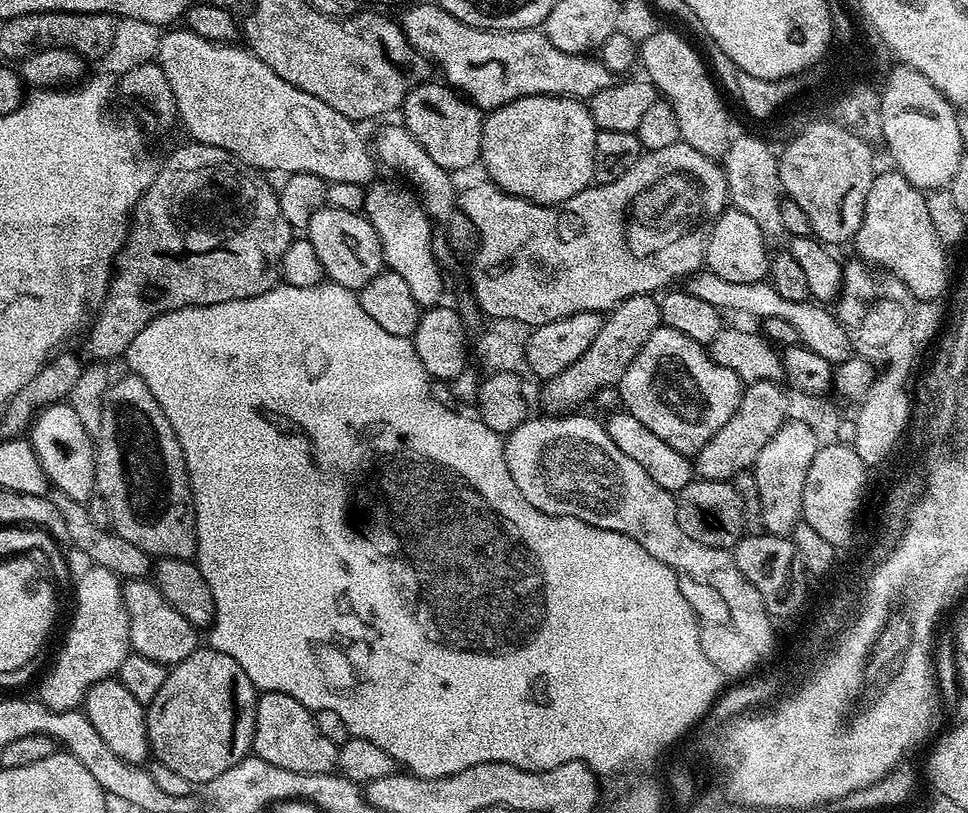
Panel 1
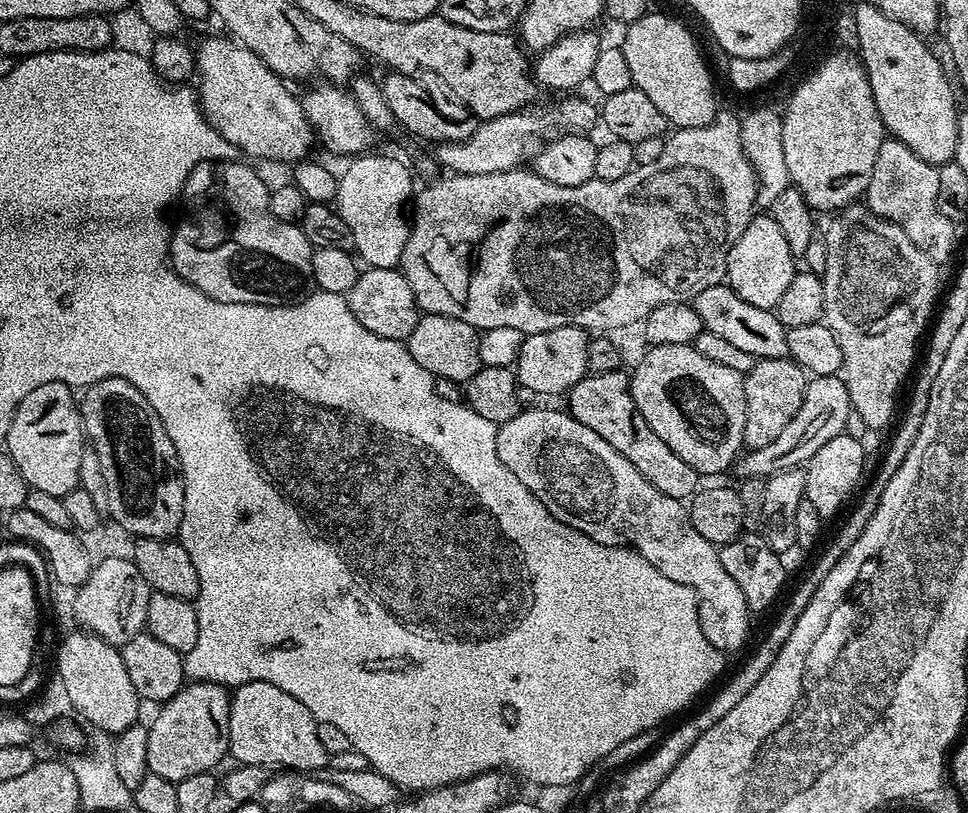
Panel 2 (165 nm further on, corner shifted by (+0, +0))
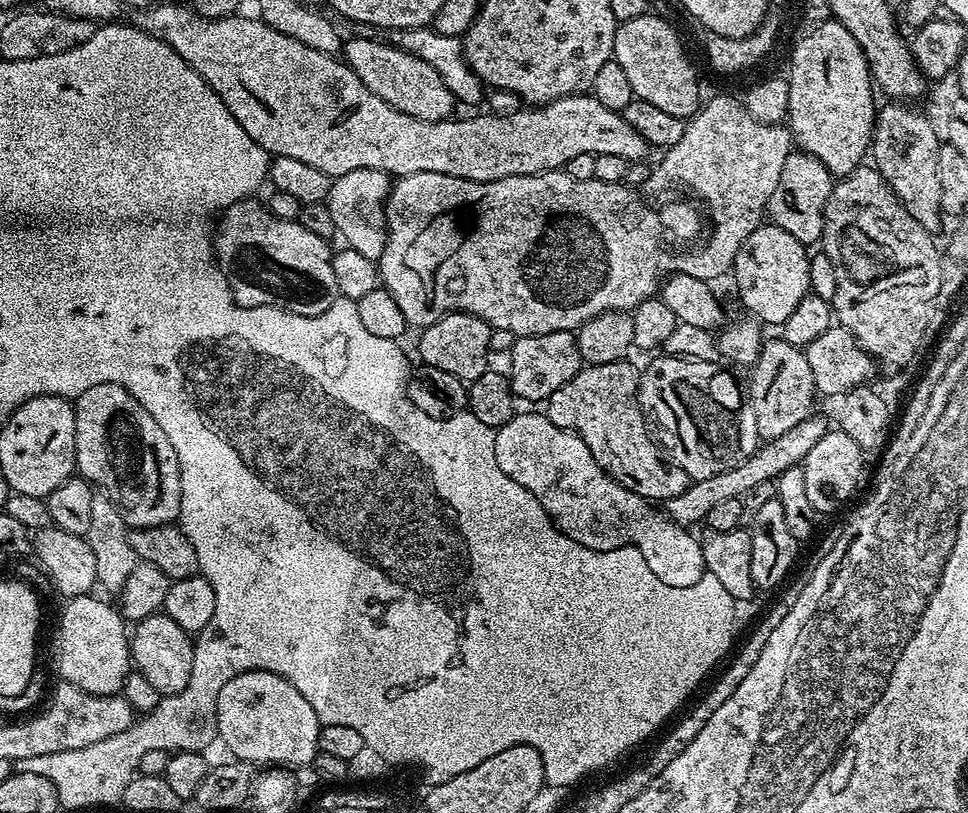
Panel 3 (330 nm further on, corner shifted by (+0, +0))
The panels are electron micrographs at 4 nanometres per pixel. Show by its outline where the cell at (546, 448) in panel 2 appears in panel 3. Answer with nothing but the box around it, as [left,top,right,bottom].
[494,412,706,586]

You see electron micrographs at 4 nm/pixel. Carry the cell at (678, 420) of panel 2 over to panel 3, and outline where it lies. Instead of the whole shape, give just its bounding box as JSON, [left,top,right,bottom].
[638,354,758,481]

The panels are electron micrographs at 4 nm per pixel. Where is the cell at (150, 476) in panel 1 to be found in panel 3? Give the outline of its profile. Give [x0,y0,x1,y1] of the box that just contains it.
[74,384,180,528]

